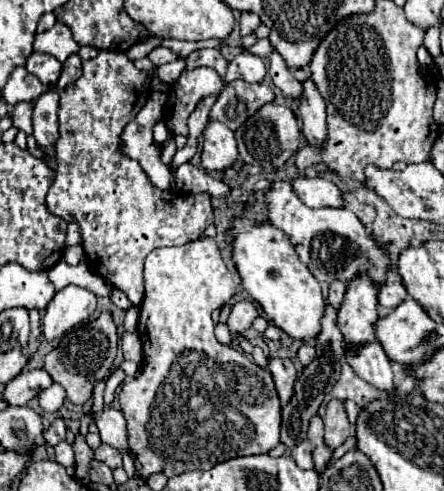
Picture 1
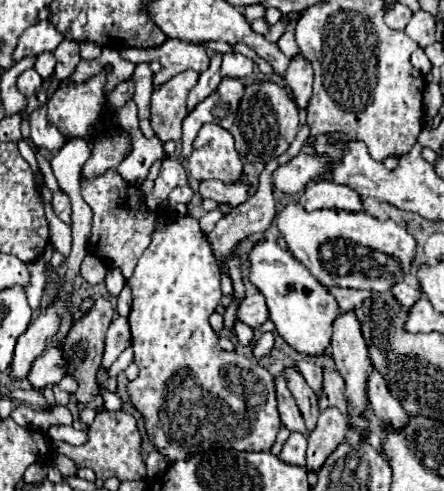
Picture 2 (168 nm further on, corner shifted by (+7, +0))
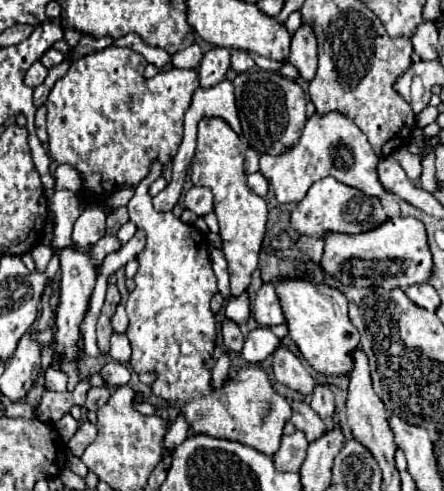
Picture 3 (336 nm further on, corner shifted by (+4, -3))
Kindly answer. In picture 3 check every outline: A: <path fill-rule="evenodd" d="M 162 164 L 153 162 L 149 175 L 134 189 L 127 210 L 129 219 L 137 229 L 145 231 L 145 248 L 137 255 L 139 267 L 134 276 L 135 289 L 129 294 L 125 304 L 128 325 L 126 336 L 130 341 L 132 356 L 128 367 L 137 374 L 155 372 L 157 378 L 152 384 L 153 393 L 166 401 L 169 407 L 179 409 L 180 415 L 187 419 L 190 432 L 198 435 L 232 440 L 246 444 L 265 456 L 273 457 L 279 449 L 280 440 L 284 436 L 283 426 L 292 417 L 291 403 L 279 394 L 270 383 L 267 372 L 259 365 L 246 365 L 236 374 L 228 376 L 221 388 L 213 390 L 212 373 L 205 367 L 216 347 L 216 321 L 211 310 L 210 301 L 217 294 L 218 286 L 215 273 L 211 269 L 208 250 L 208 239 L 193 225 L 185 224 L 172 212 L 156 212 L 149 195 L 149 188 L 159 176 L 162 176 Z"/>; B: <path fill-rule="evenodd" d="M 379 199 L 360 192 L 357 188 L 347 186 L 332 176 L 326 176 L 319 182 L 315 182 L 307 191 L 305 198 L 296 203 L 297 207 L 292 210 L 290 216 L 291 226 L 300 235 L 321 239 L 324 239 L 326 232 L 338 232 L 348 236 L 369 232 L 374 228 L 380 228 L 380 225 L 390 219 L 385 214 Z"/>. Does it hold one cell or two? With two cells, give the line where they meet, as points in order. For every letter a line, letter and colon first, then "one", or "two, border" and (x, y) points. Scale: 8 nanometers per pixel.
A: one
B: one

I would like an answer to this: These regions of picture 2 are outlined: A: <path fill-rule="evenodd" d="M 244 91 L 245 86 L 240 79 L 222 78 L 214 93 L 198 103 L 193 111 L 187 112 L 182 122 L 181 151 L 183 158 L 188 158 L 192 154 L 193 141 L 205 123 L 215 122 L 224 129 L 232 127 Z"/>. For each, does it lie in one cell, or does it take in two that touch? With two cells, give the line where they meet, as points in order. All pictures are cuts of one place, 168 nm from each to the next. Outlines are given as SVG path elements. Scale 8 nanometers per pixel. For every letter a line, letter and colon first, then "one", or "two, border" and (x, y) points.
A: one

